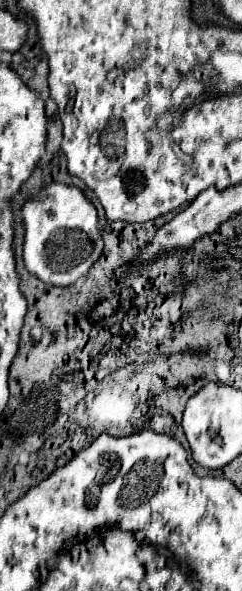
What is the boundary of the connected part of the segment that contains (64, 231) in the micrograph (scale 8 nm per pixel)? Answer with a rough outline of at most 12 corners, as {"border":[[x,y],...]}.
{"border":[[77,187],[25,199],[23,263],[67,287],[103,251]]}

